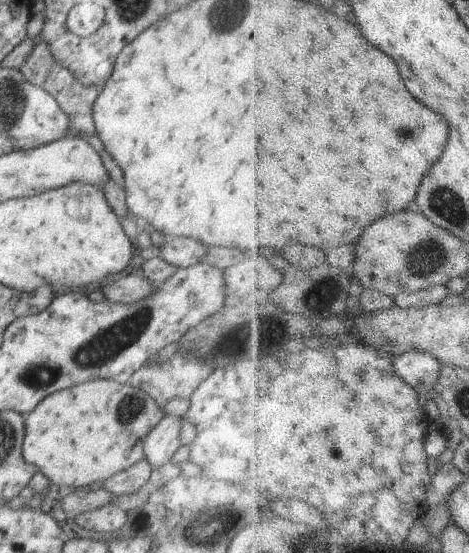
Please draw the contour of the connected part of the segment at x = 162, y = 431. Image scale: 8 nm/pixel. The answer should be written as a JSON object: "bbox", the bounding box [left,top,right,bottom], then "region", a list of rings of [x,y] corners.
{"bbox":[145,415,182,468],"region":[[[163,415],[157,426],[147,434],[145,454],[153,468],[169,462],[180,447],[179,431],[182,420],[175,415]]]}

